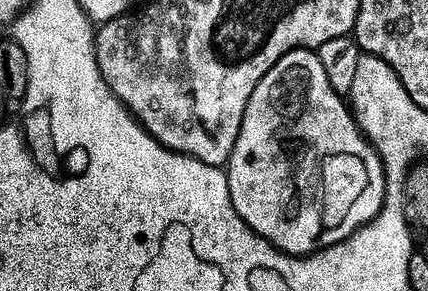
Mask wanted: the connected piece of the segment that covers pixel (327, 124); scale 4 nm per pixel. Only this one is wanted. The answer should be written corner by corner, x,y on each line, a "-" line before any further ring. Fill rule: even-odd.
293,50
287,56
283,56
283,60
279,60
279,64
275,64
275,68
271,68
271,72
263,76
259,88
255,88
255,96
251,96
251,104
247,104
247,112
243,116
241,135
227,163
227,177
231,188
231,204
235,212
239,212
241,219
260,238
266,238
276,250
289,254
293,258
304,258
307,254
316,254
321,247
338,246
340,242
347,241
352,234
359,232
366,224
374,222
385,206
387,189
385,164
366,138
365,133
361,131
361,127
358,126
350,103
342,95
337,94
335,88
331,88
331,80
327,80
327,71
324,70
317,53
311,50

